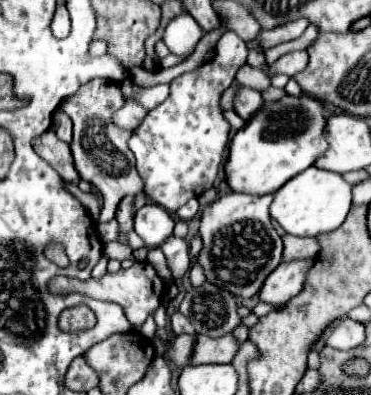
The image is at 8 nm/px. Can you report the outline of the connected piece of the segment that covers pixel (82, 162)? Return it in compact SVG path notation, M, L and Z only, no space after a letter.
M92 79L82 85L62 103L66 115L70 115L74 123L74 139L72 139L72 157L78 175L92 183L102 195L102 209L98 223L106 223L114 219L120 201L126 195L138 195L144 189L144 181L136 171L136 159L128 147L130 131L124 131L112 123L112 113L124 105L124 95L114 81Z

